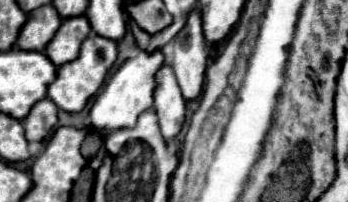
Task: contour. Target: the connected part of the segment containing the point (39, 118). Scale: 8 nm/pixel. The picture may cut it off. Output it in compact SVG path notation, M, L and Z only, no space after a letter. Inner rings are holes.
M43 98L39 100L31 112L27 114L27 118L23 120L23 128L25 128L25 136L29 142L39 142L45 140L57 126L57 106L55 102L51 102L51 98Z

